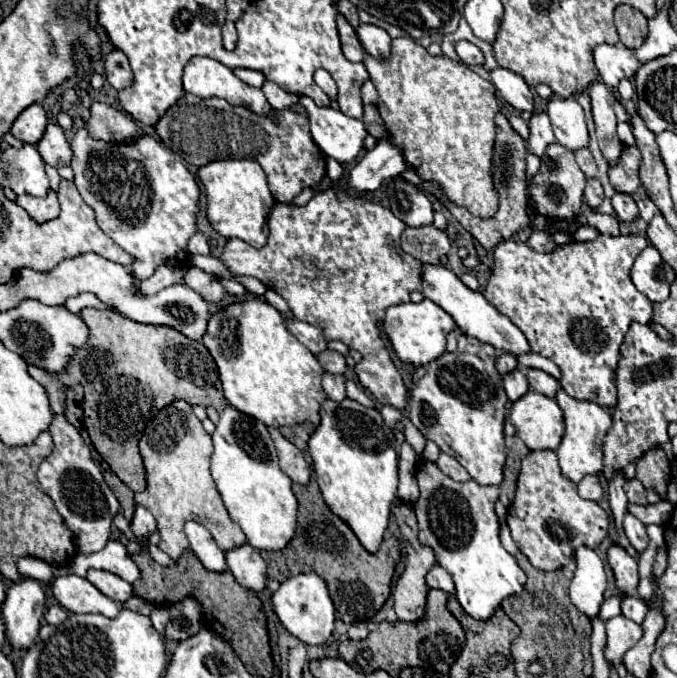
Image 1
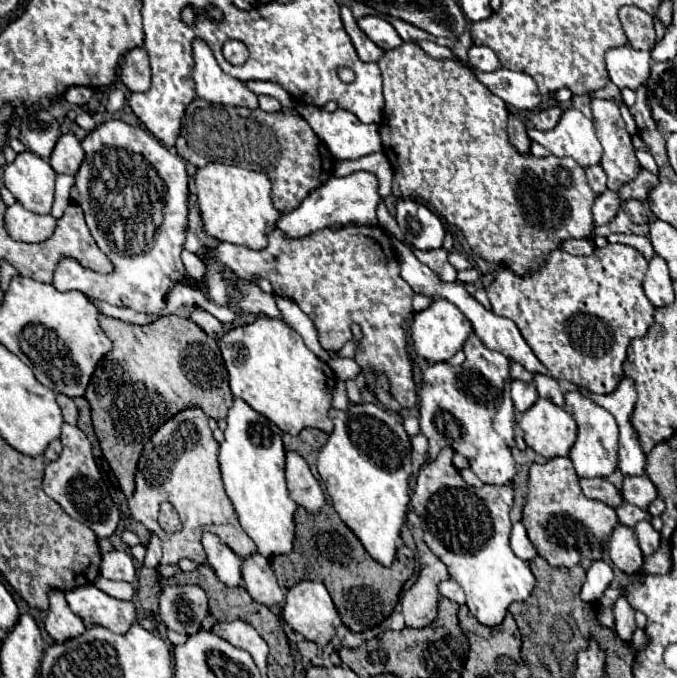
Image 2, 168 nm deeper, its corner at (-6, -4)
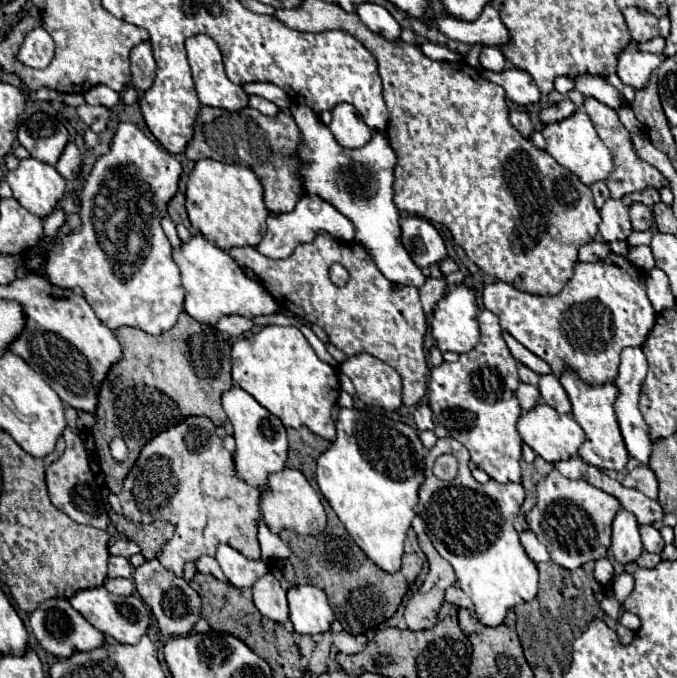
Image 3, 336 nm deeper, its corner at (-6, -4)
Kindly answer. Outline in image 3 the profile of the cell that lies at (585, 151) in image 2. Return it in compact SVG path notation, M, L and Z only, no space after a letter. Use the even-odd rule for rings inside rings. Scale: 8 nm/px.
M575 111L571 117L545 125L543 127L543 137L547 141L545 151L563 167L571 169L575 175L579 175L579 179L585 185L591 185L599 179L607 179L607 175L613 171L613 161L611 161L611 153L609 149L603 145L603 141L599 139L589 115L585 111Z

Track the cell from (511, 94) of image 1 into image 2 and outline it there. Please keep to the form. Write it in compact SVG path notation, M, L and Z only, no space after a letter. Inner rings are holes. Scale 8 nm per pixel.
M497 69L491 73L475 71L475 77L487 85L495 95L499 95L505 103L515 109L535 109L541 103L541 95L537 91L535 81L527 73L517 73L511 69Z

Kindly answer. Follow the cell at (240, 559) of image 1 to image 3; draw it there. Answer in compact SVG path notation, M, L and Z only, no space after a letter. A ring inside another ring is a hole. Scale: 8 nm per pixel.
M265 573L263 577L259 577L255 581L253 603L265 617L269 617L277 623L285 623L289 619L285 591L271 573Z

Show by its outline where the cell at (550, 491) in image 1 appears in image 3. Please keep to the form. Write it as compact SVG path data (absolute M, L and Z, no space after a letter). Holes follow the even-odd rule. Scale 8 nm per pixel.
M553 469L537 483L537 503L525 519L535 537L547 547L551 561L575 571L587 561L605 557L611 545L611 523L619 511L621 505L613 495L589 485L583 479L571 481Z

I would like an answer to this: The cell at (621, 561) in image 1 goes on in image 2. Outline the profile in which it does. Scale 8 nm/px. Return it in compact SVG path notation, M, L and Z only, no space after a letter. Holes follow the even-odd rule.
M619 523L609 537L609 557L627 575L639 573L643 565L643 553L639 549L633 527Z

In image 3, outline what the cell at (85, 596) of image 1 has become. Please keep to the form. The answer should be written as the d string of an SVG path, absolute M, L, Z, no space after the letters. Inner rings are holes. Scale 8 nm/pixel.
M95 587L95 589L77 591L69 601L95 629L99 629L107 637L115 639L117 643L135 645L135 643L139 643L141 635L149 627L149 609L139 595L129 595L129 597L123 599L119 595L109 593L105 587Z

